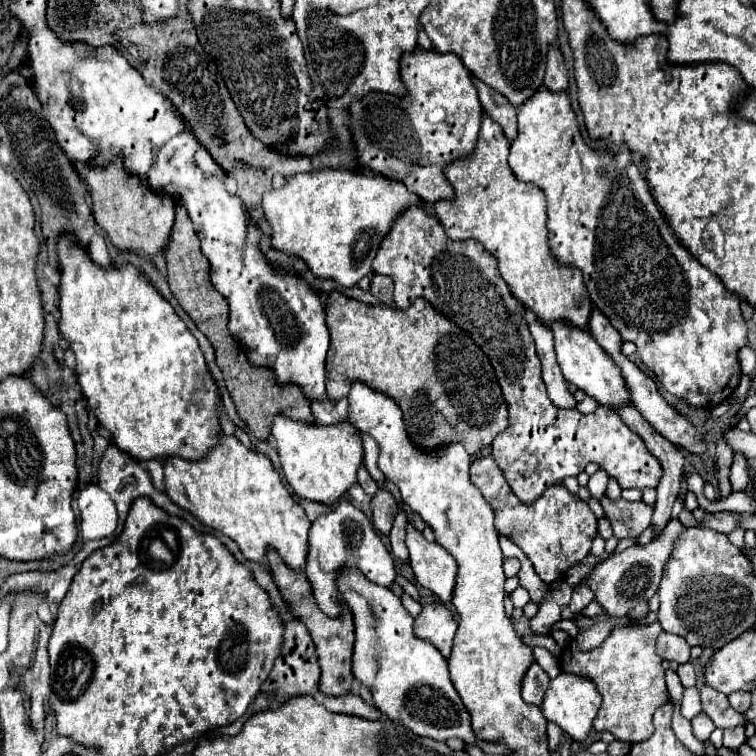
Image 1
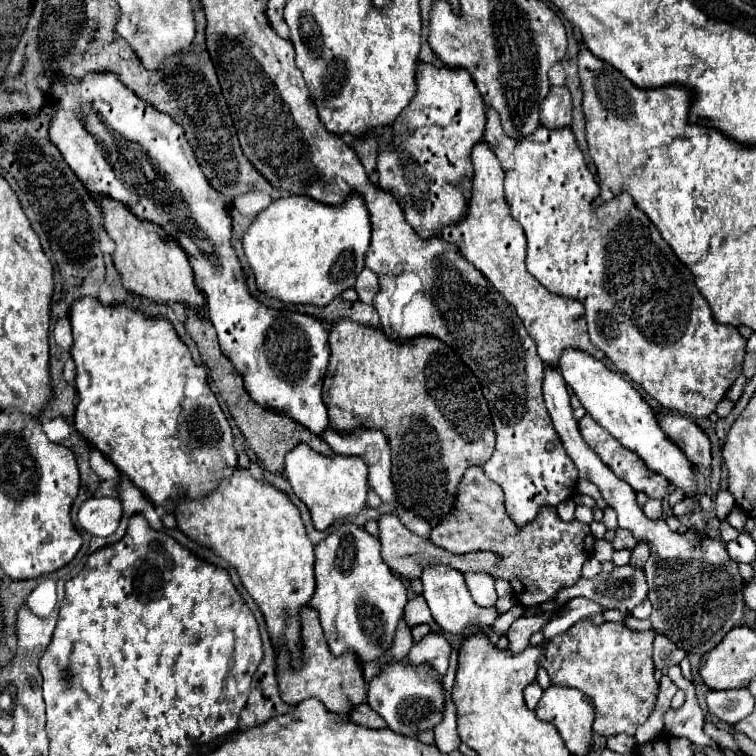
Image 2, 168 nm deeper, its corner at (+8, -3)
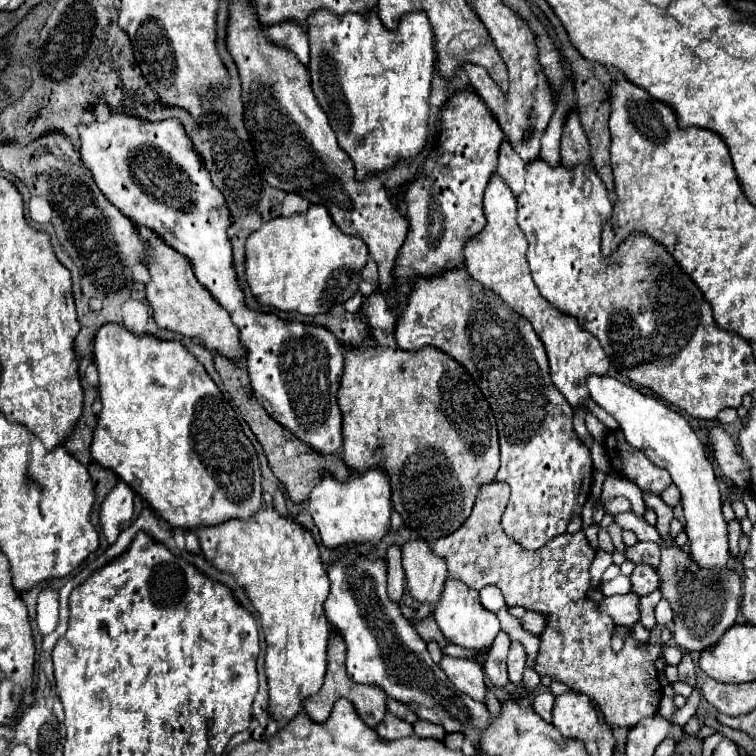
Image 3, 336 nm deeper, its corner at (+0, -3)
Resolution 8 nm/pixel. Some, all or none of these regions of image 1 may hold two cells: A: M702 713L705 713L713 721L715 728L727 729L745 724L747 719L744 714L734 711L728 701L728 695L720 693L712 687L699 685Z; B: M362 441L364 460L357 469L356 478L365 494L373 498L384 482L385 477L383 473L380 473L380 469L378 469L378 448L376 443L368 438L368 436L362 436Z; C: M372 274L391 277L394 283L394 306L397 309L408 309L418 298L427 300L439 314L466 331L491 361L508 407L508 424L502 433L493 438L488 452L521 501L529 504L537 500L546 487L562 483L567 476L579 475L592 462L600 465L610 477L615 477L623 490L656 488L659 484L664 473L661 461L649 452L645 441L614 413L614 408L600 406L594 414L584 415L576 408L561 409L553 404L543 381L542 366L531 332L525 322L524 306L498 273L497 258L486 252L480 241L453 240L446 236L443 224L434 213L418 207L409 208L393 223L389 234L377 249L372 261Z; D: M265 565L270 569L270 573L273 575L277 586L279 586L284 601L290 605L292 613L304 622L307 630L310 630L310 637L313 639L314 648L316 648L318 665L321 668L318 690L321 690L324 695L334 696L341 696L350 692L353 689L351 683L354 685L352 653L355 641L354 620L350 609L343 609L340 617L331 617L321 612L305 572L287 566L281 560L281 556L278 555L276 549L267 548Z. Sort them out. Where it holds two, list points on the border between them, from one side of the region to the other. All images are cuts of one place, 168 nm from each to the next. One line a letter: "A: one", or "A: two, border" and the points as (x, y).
A: one
B: two, border (363, 460), (365, 469), (380, 486)
C: one
D: one

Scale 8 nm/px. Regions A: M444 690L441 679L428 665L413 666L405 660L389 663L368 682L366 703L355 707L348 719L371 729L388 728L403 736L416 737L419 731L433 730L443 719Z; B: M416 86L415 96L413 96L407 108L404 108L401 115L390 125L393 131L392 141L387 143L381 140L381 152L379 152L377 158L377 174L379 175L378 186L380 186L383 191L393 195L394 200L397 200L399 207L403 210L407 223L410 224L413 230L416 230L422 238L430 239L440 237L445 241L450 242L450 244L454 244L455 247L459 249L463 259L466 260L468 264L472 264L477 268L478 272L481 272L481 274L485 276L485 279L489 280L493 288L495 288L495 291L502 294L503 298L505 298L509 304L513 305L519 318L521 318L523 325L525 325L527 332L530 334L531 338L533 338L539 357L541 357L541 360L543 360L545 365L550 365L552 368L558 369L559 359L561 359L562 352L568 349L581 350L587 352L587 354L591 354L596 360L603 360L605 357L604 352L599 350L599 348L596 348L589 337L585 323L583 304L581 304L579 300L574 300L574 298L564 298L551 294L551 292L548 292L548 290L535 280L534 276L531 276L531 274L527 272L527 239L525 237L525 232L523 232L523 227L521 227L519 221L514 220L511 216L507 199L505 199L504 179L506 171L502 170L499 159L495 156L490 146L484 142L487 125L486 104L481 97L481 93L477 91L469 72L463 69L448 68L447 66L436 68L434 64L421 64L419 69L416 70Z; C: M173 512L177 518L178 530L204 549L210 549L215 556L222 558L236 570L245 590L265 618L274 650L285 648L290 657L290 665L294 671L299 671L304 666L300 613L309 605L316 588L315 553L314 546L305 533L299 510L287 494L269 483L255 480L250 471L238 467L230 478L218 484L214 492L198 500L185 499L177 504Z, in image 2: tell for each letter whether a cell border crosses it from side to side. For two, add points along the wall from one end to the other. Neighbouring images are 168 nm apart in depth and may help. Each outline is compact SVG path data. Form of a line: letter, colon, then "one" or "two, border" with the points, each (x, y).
A: two, border (365, 703), (377, 714), (388, 726)
B: two, border (483, 142), (479, 141), (471, 150), (471, 195), (464, 216), (446, 226), (440, 236)
C: one

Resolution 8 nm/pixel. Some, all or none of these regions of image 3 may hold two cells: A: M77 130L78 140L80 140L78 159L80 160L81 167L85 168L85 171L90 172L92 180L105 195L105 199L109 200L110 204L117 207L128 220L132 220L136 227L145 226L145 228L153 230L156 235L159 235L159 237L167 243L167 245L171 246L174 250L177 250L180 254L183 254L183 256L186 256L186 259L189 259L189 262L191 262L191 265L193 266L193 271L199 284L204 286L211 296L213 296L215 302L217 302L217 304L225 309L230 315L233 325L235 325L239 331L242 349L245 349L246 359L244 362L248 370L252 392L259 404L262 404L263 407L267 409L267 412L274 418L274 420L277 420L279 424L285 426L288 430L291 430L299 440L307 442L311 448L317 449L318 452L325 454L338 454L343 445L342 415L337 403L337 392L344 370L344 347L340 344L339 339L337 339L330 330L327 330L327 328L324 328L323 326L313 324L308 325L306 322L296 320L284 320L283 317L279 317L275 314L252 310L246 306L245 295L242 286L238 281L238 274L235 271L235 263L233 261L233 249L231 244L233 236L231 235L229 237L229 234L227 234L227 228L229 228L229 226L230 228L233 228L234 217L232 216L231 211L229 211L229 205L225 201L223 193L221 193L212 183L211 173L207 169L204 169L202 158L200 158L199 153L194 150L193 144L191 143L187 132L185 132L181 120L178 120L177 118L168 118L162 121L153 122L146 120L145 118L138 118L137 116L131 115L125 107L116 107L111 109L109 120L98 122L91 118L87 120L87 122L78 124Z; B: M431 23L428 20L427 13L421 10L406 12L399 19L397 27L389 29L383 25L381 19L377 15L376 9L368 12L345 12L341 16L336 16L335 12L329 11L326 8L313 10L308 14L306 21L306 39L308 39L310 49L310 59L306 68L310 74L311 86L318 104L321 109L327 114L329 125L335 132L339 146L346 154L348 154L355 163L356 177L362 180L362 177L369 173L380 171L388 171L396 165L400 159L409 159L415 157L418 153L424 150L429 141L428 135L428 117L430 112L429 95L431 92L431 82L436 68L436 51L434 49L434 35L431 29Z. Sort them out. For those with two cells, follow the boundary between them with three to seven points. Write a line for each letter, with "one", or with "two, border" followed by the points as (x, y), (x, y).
A: one
B: one

